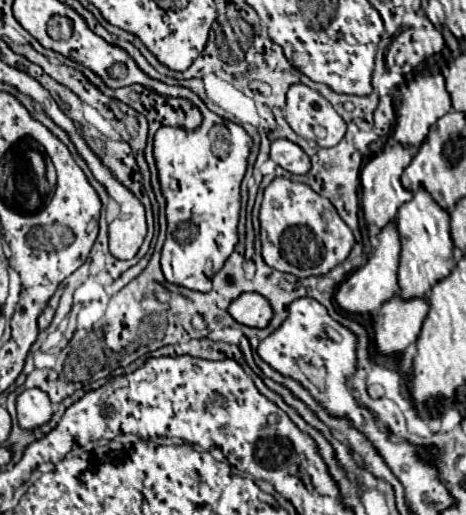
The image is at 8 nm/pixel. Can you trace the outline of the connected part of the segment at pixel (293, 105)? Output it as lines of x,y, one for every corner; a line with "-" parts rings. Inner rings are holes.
292,85
286,93
286,121
292,127
292,131
300,137
304,137
306,141
314,141
318,147
334,147
342,141
344,133
346,133
346,123
344,119
334,111
334,107
314,89
306,87
306,85
-
322,127
324,133
316,135
316,129

